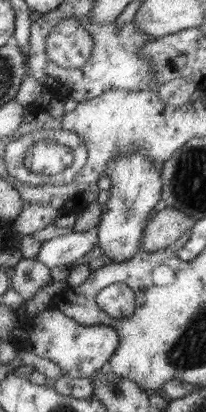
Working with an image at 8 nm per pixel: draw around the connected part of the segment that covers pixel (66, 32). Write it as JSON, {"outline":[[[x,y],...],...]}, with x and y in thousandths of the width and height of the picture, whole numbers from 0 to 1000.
{"outline":[[[359,41],[301,46],[218,102],[228,143],[316,167],[403,163],[442,138],[447,117],[442,83]]]}

